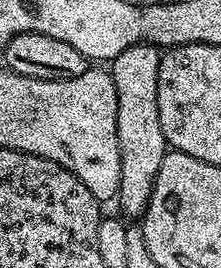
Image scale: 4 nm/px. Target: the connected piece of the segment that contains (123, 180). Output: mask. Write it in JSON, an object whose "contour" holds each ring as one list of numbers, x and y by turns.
{"contour":[[143,43,120,51,108,69,116,83,116,139,120,139,120,187,116,205,127,218,132,217,130,219,141,218,146,212,156,171,160,171,160,163,168,152,156,103,161,62,159,46]]}

